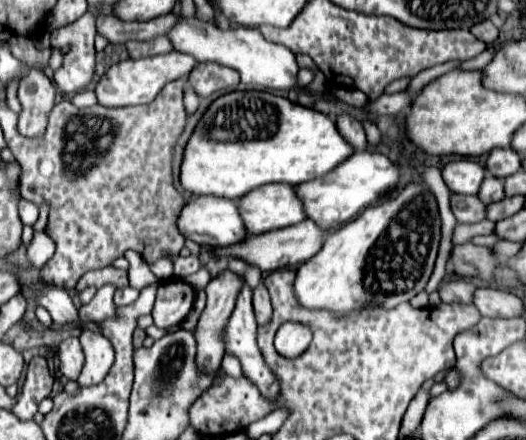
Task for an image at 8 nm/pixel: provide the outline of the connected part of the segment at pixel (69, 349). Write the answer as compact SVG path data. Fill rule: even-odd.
M69 336L59 344L59 370L67 380L77 380L85 366L85 354L77 336Z

